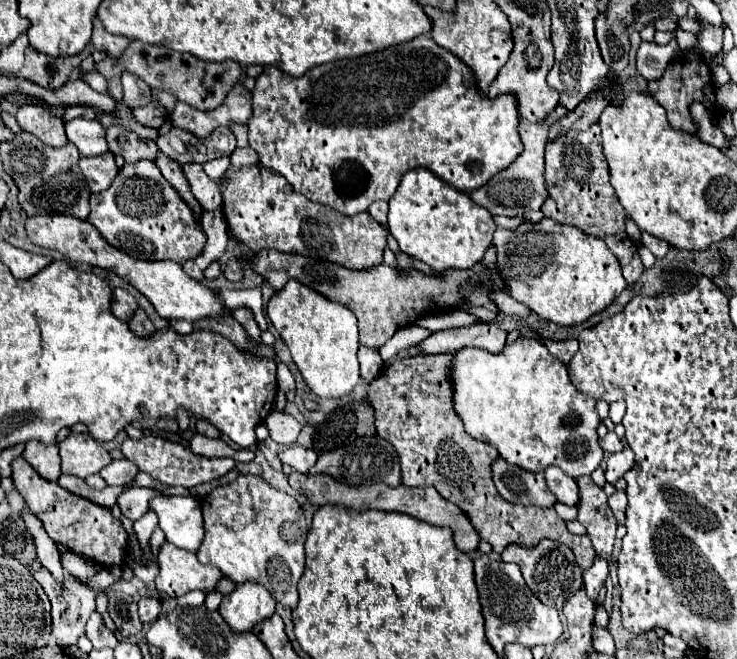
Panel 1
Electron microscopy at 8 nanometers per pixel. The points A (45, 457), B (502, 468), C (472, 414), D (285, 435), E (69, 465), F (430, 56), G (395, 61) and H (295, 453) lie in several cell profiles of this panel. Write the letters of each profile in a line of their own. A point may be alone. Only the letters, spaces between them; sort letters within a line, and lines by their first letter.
A
B
C
D
E
F G
H

